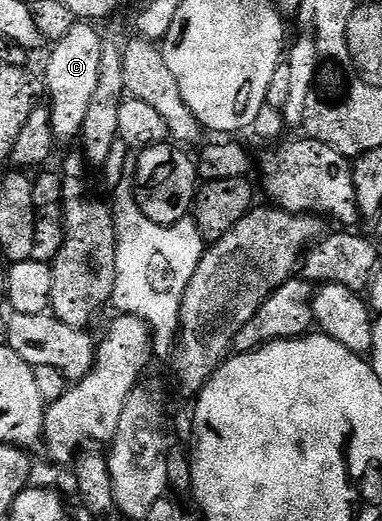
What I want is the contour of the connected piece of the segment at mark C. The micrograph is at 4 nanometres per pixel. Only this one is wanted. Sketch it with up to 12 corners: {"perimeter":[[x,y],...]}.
{"perimeter":[[78,20],[45,62],[58,143],[80,139],[101,30]]}

